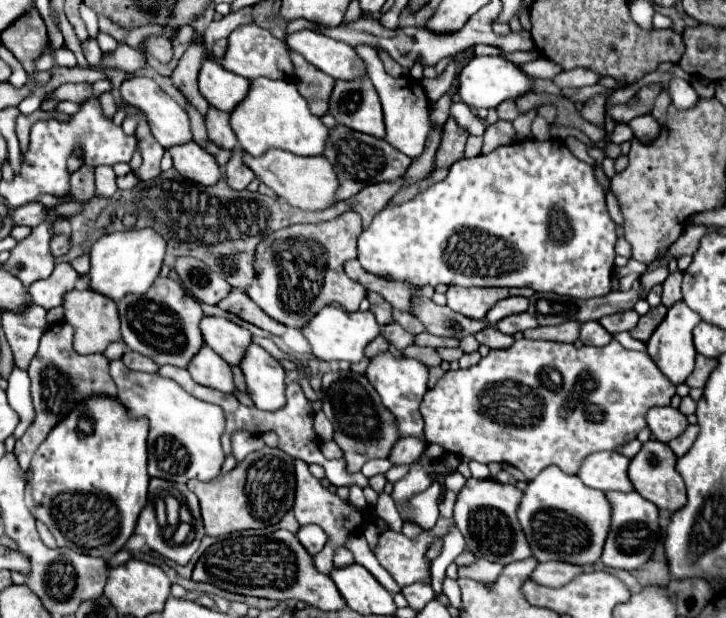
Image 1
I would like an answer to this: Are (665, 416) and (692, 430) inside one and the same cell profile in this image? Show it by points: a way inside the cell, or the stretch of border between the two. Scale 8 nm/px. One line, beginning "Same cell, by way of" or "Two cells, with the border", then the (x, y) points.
Two cells, with the border (668, 444), (672, 439), (679, 437), (686, 430), (686, 427), (689, 424)

